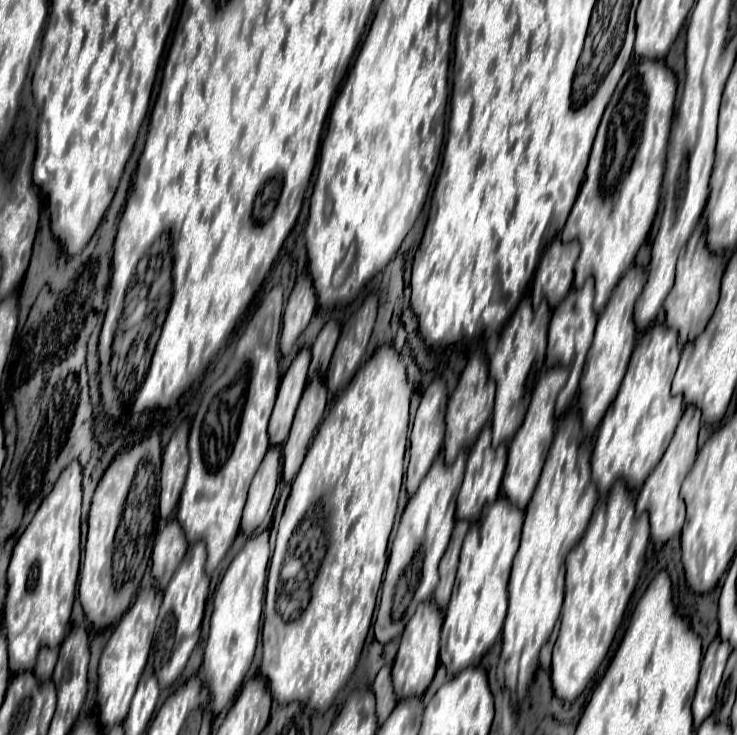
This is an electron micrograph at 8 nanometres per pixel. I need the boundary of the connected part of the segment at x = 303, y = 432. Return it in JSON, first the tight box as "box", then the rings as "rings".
{"box":[283,380,327,482],"rings":[[[309,380],[305,386],[305,392],[301,394],[301,404],[297,406],[297,416],[293,418],[293,428],[289,432],[289,440],[283,444],[283,480],[291,482],[295,478],[295,474],[299,472],[299,466],[305,458],[305,452],[313,440],[313,434],[323,418],[327,406],[327,388],[323,384],[323,380]]]}

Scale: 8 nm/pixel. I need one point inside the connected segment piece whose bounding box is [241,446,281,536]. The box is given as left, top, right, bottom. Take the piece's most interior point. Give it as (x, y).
(261, 491)

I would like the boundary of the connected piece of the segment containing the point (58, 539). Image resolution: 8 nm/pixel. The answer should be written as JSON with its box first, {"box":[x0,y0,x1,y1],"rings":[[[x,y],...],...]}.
{"box":[3,460,81,672],"rings":[[[73,460],[57,478],[53,490],[45,496],[31,524],[17,540],[7,572],[7,600],[3,610],[3,628],[9,642],[9,668],[11,672],[31,670],[35,664],[37,650],[41,646],[59,646],[69,628],[71,606],[75,598],[77,574],[81,558],[81,466]]]}

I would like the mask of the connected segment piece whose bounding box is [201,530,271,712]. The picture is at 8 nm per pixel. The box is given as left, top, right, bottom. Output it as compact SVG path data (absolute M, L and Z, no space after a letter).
M263 530L247 538L245 546L231 560L225 570L215 596L213 596L213 614L207 646L203 652L203 684L209 688L213 696L213 710L219 712L225 706L231 706L241 684L245 672L253 660L255 644L261 626L261 606L267 582L267 564L269 564L269 532Z

